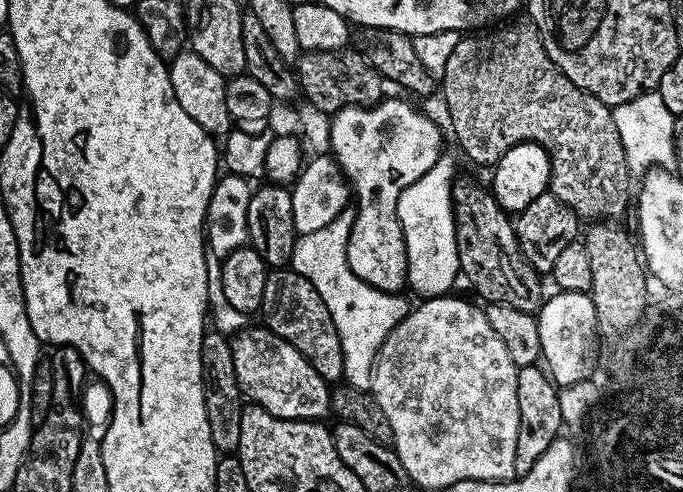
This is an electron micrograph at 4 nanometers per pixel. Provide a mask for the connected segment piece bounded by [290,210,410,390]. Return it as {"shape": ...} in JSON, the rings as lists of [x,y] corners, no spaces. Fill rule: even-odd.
{"shape":[[[342,211],[322,229],[301,235],[292,251],[290,267],[292,271],[308,278],[314,290],[318,290],[322,302],[326,302],[330,318],[334,318],[338,338],[342,342],[344,380],[350,386],[368,390],[372,386],[372,371],[378,350],[382,342],[386,342],[390,330],[394,330],[394,326],[408,315],[410,303],[404,294],[378,290],[362,282],[362,278],[350,270],[346,246],[352,229],[352,217],[351,211]]]}

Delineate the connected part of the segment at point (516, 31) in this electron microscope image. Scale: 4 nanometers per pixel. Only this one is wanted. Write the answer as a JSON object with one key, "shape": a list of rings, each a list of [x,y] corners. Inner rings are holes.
{"shape":[[[512,22],[501,23],[504,25],[501,28],[494,29],[493,32],[480,30],[475,34],[461,35],[454,54],[450,54],[449,60],[446,61],[446,70],[442,77],[442,96],[444,92],[444,104],[448,107],[449,118],[452,119],[452,132],[456,135],[456,140],[460,143],[461,150],[476,164],[494,166],[502,158],[502,154],[506,154],[506,150],[510,150],[522,142],[540,144],[548,151],[548,157],[552,159],[550,191],[559,200],[566,202],[566,206],[570,206],[570,210],[574,210],[581,221],[595,222],[609,218],[620,218],[616,216],[622,215],[627,208],[628,211],[630,208],[630,196],[628,200],[628,179],[630,179],[630,173],[628,171],[628,163],[626,162],[626,154],[622,150],[622,138],[618,138],[618,126],[614,126],[612,108],[603,104],[598,98],[594,98],[586,90],[574,86],[574,82],[570,82],[570,78],[566,78],[566,74],[562,74],[562,70],[558,70],[558,66],[552,61],[550,54],[546,54],[546,46],[542,46],[542,38],[533,24],[530,22],[524,22],[524,24],[508,23]]]}

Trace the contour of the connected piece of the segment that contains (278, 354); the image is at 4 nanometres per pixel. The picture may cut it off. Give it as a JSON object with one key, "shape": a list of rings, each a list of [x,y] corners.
{"shape":[[[248,326],[233,337],[234,372],[241,395],[272,417],[321,421],[331,411],[331,387],[285,339],[263,326]]]}

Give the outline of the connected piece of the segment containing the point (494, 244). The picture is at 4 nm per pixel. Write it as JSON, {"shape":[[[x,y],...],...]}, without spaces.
{"shape":[[[457,179],[452,185],[452,213],[456,219],[456,253],[463,279],[472,283],[472,288],[484,302],[514,306],[518,310],[535,313],[542,303],[540,296],[541,273],[536,272],[522,254],[516,237],[513,217],[505,212],[487,187],[475,184],[472,180]]]}

